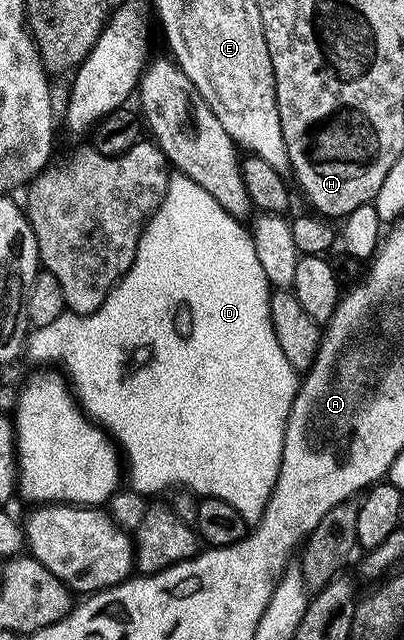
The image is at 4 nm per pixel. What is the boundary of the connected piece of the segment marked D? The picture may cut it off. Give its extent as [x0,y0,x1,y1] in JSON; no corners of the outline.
[26,174,298,525]

